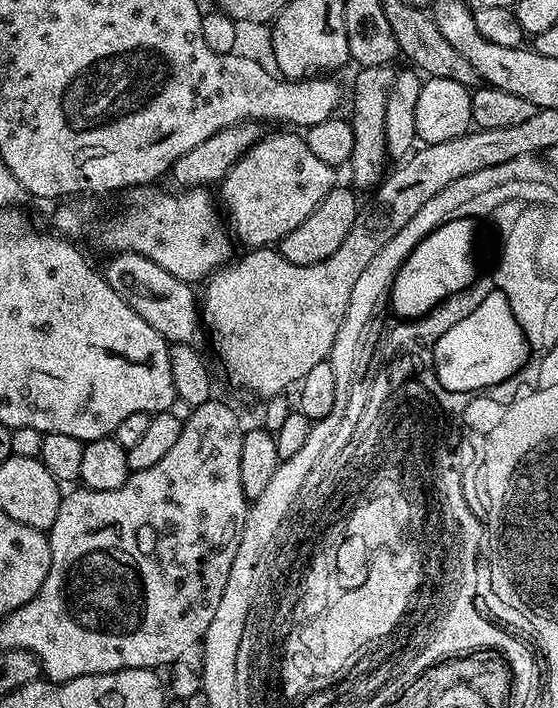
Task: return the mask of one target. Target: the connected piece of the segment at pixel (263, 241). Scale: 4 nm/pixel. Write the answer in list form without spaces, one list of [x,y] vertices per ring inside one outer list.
[[[292,130],[276,131],[280,132],[274,133],[273,136],[265,135],[257,140],[255,146],[225,174],[218,184],[218,189],[220,188],[218,200],[226,213],[227,227],[234,233],[235,239],[239,243],[241,240],[245,244],[243,247],[248,250],[279,245],[280,240],[286,238],[286,234],[290,234],[290,230],[295,230],[301,222],[306,222],[306,218],[310,218],[310,214],[314,214],[314,210],[326,198],[326,194],[330,194],[330,190],[338,184],[337,169],[326,166],[326,162],[321,162],[311,152],[303,135]]]

